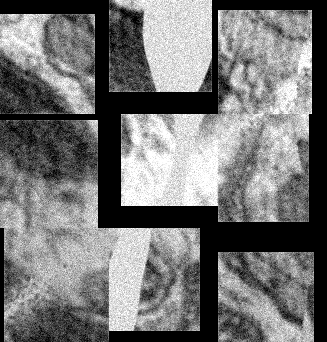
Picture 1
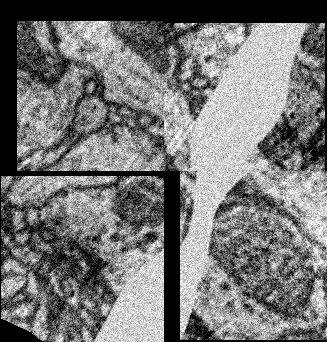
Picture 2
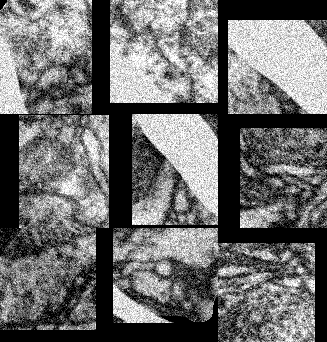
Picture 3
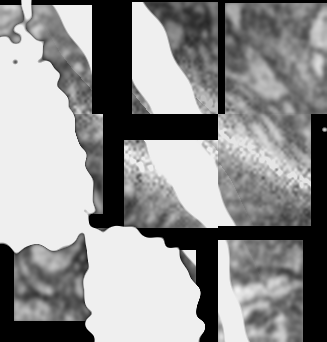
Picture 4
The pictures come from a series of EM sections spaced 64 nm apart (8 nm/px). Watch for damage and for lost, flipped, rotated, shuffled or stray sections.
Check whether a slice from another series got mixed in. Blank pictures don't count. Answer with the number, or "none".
1

